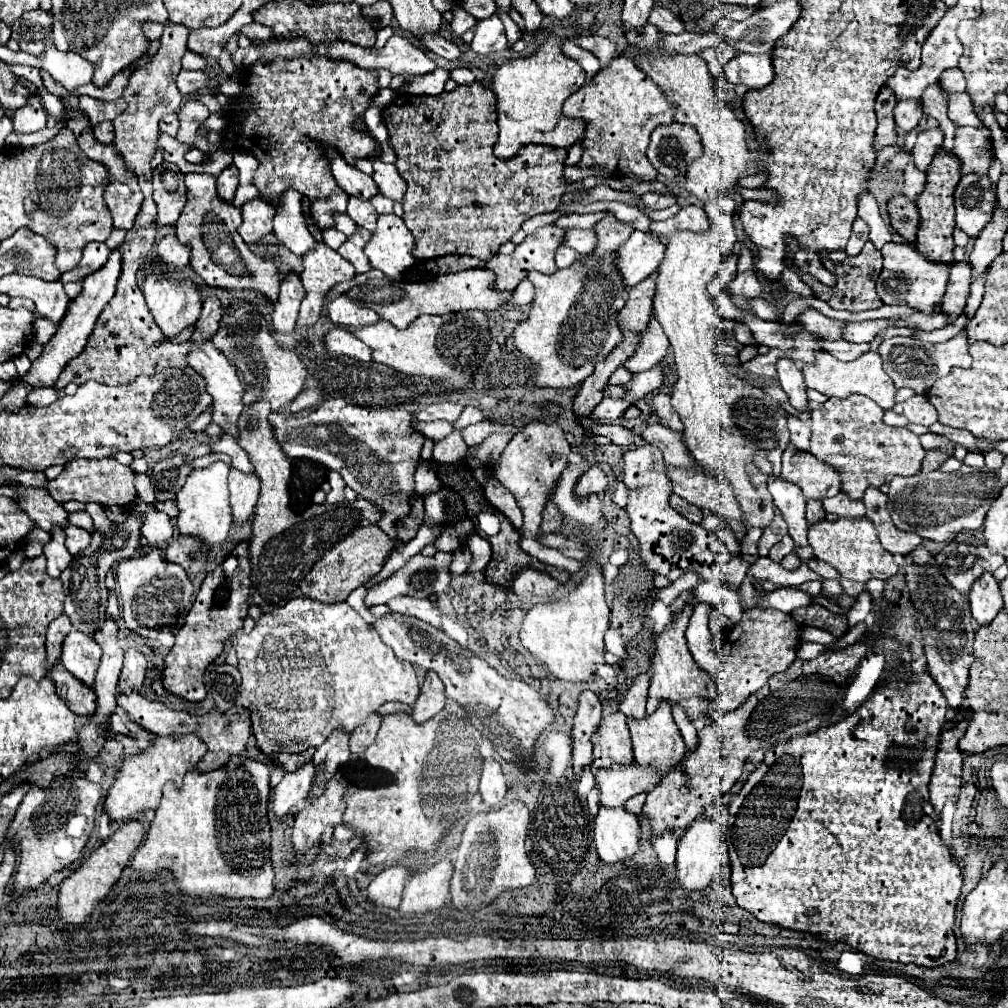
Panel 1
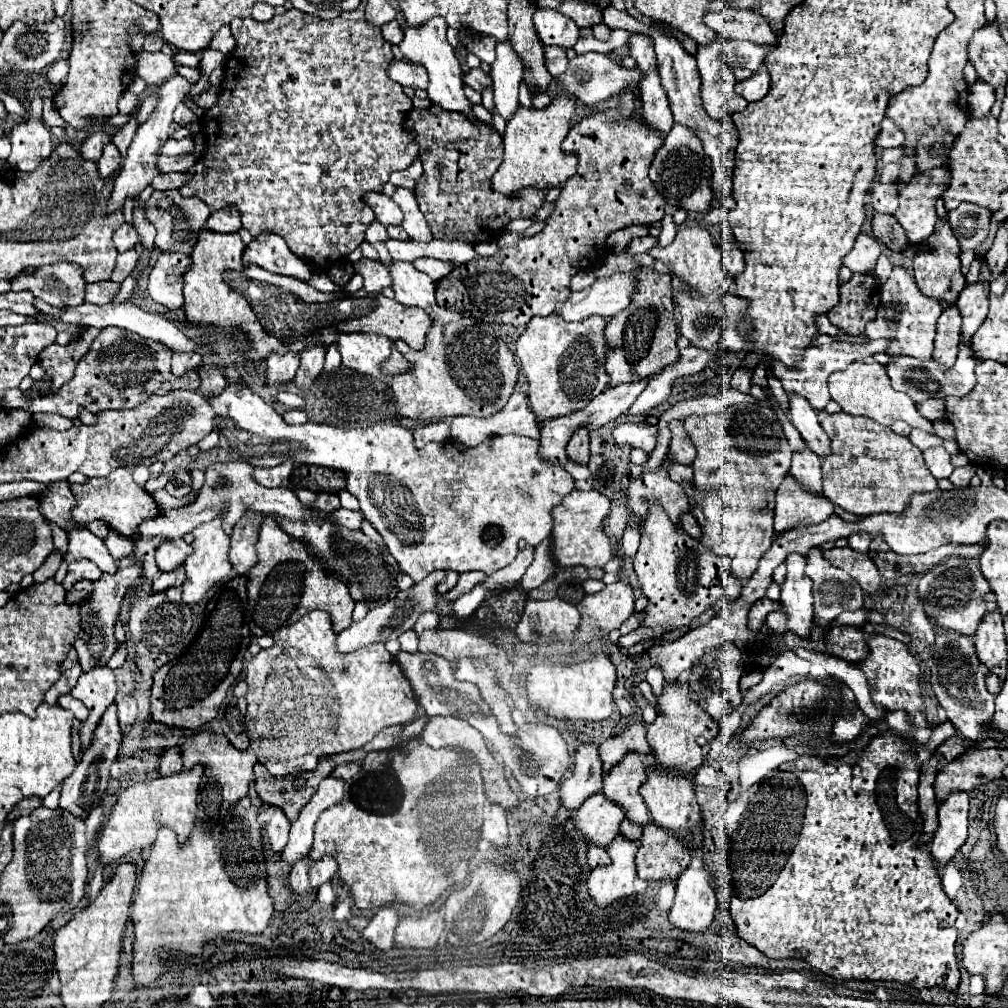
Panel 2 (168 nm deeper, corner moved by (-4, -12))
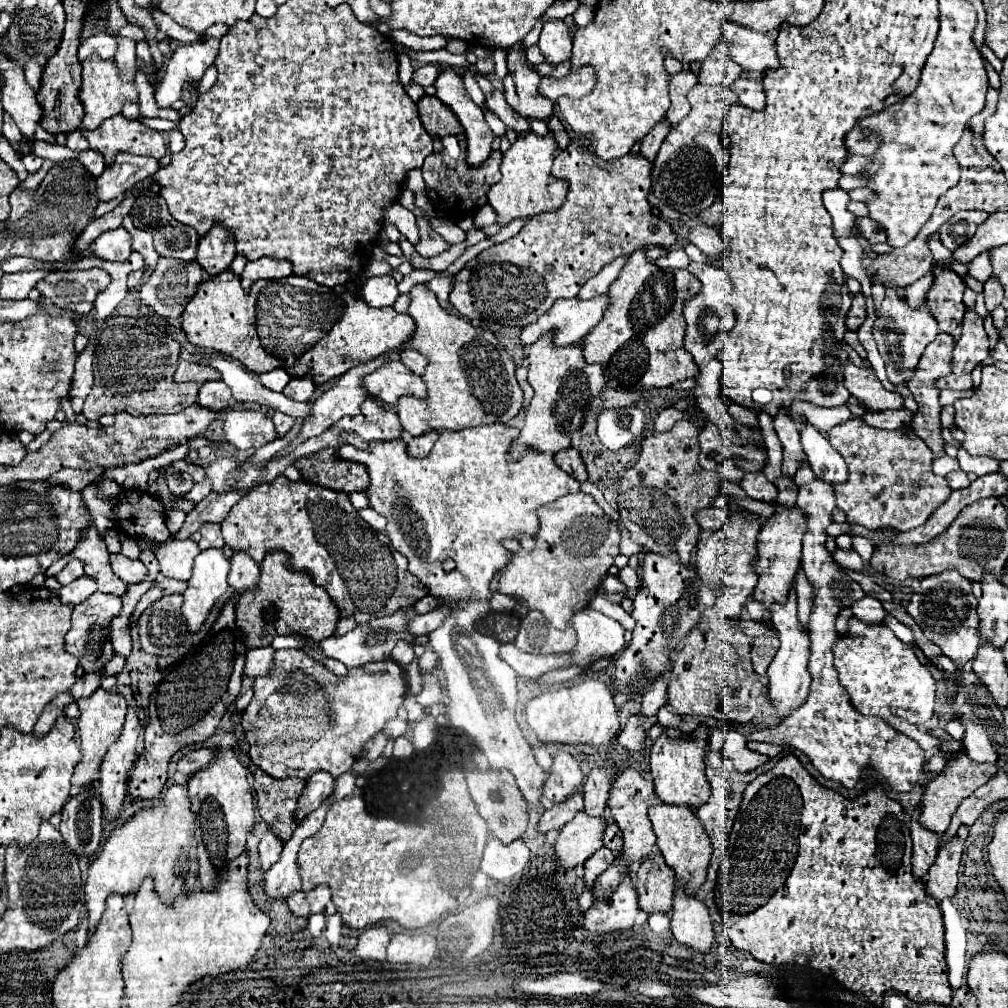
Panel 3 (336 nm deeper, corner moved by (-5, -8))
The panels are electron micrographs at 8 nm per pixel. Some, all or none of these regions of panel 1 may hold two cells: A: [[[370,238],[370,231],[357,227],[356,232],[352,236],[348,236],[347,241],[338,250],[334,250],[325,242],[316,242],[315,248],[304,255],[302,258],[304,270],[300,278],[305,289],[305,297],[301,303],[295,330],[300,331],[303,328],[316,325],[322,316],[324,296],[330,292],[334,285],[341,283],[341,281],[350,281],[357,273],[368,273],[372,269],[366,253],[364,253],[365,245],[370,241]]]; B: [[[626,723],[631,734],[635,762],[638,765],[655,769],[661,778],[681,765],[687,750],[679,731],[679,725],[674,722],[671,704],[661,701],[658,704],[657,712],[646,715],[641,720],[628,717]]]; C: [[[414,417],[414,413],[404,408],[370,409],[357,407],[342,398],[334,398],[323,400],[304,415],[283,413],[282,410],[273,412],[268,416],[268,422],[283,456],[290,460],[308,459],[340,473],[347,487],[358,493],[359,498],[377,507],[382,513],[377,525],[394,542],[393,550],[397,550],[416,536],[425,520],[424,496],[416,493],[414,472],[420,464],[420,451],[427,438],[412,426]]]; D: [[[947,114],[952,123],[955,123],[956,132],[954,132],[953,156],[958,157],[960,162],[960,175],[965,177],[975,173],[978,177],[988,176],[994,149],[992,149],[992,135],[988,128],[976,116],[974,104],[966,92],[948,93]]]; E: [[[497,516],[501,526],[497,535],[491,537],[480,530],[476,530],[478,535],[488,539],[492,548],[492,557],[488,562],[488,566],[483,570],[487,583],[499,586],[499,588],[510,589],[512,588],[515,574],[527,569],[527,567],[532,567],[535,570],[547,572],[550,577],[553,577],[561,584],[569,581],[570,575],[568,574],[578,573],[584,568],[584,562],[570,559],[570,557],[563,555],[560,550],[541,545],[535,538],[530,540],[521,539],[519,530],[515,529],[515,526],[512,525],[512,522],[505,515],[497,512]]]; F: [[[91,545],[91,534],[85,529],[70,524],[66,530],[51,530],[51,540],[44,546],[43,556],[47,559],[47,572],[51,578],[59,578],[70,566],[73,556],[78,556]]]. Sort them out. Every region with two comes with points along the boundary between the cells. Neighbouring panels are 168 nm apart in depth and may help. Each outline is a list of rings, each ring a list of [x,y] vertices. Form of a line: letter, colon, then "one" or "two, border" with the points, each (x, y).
A: two, border (336, 251), (351, 264), (356, 273)
B: one
C: two, border (418, 495), (410, 501), (410, 511), (395, 524), (396, 536), (403, 543)
D: two, border (957, 126), (967, 125), (984, 128)
E: two, border (521, 539), (520, 546), (523, 550), (535, 558), (561, 568), (568, 573)
F: two, border (64, 530), (65, 547), (73, 555)

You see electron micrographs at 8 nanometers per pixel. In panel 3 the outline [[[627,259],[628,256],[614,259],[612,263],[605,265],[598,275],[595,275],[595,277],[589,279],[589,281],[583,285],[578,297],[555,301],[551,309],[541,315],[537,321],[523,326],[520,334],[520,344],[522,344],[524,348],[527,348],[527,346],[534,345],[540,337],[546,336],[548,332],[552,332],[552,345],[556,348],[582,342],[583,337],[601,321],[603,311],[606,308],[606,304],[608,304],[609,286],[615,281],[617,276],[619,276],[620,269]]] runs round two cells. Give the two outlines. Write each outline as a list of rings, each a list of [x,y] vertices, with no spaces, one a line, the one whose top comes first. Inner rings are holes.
[[[628,256],[619,257],[614,259],[609,265],[605,265],[598,275],[589,279],[583,285],[581,292],[579,292],[578,299],[590,300],[597,296],[608,294],[608,289],[611,283],[619,276],[620,269],[627,261]]]
[[[608,294],[597,296],[590,300],[581,300],[578,297],[574,297],[574,299],[555,301],[551,309],[541,315],[537,321],[522,327],[520,344],[527,348],[527,346],[534,345],[540,337],[546,336],[548,332],[552,332],[552,345],[556,348],[582,342],[583,337],[601,321],[606,304],[608,304]]]

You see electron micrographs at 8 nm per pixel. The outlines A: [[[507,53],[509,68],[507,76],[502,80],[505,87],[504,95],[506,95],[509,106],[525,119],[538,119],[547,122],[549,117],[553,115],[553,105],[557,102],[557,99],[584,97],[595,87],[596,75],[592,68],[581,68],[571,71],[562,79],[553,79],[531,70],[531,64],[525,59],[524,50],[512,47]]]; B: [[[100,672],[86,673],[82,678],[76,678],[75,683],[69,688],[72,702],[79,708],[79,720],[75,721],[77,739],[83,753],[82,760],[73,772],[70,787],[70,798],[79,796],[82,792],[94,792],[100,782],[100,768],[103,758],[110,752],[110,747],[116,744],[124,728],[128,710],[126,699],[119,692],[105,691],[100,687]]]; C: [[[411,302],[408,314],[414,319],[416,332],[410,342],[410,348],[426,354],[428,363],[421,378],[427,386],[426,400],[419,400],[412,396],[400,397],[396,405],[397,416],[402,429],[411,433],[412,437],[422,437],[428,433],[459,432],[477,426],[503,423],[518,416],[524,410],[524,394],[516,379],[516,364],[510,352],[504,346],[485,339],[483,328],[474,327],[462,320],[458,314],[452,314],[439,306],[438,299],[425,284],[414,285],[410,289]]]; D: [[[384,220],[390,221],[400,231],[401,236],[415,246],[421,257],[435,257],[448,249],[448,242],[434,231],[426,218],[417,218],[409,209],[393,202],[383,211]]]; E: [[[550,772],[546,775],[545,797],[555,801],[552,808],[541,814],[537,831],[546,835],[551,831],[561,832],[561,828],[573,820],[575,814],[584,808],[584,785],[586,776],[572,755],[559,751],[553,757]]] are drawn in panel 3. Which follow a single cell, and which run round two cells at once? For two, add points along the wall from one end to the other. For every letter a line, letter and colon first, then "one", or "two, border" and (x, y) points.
A: two, border (542, 76), (538, 81), (536, 90), (553, 104)
B: two, border (99, 685), (89, 696), (75, 701)
C: one
D: two, border (417, 218), (419, 238), (415, 246)
E: two, border (581, 792), (577, 791), (567, 800), (556, 804)

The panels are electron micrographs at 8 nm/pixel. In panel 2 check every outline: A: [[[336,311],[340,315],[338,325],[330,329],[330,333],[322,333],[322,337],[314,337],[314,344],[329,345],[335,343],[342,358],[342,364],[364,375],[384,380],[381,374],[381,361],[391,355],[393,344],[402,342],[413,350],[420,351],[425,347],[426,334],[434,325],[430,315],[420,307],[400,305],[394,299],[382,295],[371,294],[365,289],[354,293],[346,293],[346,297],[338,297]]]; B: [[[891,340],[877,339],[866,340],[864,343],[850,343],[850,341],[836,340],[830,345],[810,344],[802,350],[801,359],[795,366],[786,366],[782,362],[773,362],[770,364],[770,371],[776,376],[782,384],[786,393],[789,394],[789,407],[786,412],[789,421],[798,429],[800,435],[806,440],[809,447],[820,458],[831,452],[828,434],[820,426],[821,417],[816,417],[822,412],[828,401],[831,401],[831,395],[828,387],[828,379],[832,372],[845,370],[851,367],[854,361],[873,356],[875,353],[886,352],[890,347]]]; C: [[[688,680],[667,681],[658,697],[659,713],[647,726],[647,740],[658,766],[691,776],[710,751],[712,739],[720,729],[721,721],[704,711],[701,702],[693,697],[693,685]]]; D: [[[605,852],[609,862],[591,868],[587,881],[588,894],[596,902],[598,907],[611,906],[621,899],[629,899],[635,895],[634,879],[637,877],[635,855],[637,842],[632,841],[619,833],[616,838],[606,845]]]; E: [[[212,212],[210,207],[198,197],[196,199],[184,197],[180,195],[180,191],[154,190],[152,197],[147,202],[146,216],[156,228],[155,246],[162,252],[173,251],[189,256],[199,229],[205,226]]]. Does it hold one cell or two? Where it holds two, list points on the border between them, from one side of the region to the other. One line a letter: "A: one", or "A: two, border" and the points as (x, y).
A: two, border (335, 343), (337, 333), (340, 330), (375, 332), (385, 335), (393, 343)
B: two, border (788, 393), (797, 392), (819, 411)
C: one
D: one
E: one

